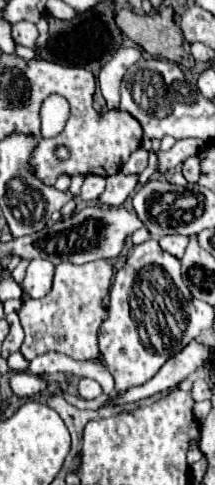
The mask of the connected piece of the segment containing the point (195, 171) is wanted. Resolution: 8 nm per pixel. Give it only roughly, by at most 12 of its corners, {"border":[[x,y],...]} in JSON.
{"border":[[199,158],[183,162],[183,176],[189,184],[199,180]]}

